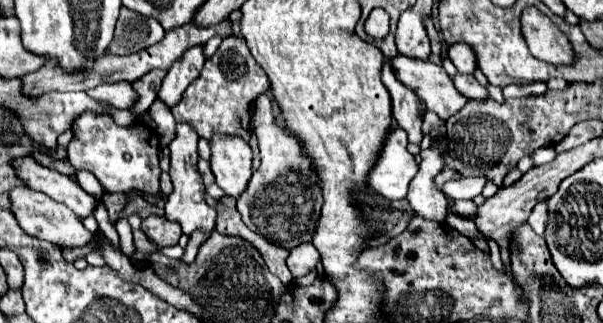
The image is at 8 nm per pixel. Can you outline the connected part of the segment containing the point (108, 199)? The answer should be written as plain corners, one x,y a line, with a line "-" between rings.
105,193
103,195
103,203
105,203
107,211
109,211
111,221
117,219
117,213
121,213
125,209
127,201
129,201
129,193

